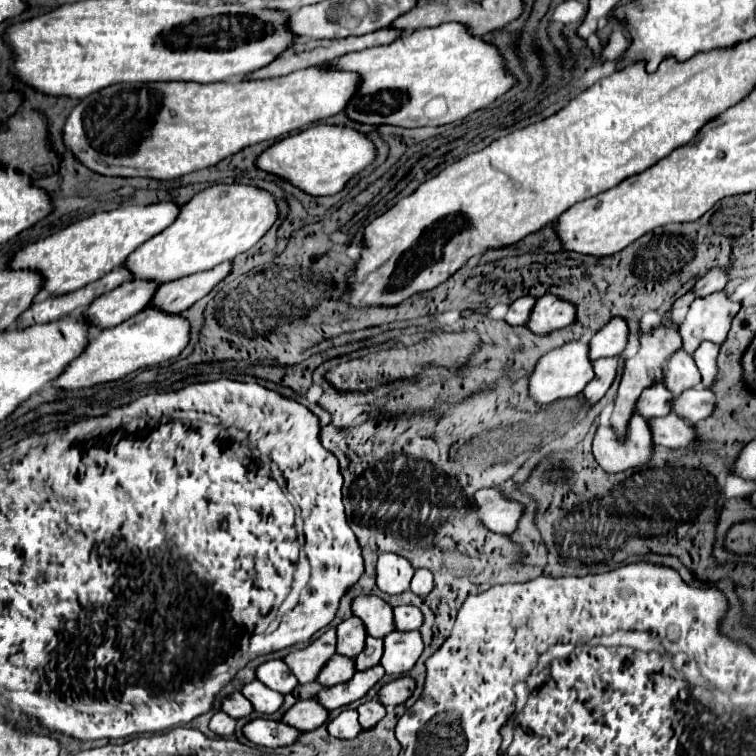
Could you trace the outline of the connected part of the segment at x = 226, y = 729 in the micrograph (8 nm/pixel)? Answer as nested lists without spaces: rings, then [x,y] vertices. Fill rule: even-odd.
[[[218,711],[212,715],[212,719],[208,721],[208,727],[210,731],[214,731],[216,735],[222,735],[222,737],[228,737],[234,733],[234,727],[236,727],[236,719],[228,717],[226,713]]]

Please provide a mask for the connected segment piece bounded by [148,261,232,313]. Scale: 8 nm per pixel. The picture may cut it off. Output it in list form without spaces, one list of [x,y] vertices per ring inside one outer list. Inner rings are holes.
[[[226,261],[226,265],[218,265],[218,269],[210,269],[210,273],[194,273],[194,277],[162,283],[150,299],[148,307],[162,307],[168,309],[168,313],[182,313],[198,299],[208,295],[210,289],[230,273],[230,269],[232,265]]]

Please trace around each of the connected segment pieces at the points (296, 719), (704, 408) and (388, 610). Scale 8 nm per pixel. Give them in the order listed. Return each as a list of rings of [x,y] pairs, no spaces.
[[[316,699],[310,701],[296,701],[282,717],[282,721],[298,731],[312,731],[320,727],[328,717],[328,711]]]
[[[704,387],[686,389],[686,393],[680,393],[674,399],[674,413],[690,423],[698,423],[712,415],[714,411],[714,393]]]
[[[362,595],[352,601],[352,615],[360,617],[370,637],[386,637],[394,631],[392,607],[374,595]]]

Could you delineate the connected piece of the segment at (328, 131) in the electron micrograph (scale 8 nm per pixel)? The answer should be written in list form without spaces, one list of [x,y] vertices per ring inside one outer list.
[[[314,125],[300,133],[284,137],[282,141],[276,141],[268,149],[264,149],[256,157],[256,167],[292,183],[294,187],[312,197],[322,197],[338,193],[346,185],[346,181],[352,175],[360,173],[366,165],[370,165],[372,159],[374,147],[362,133],[350,127]]]

